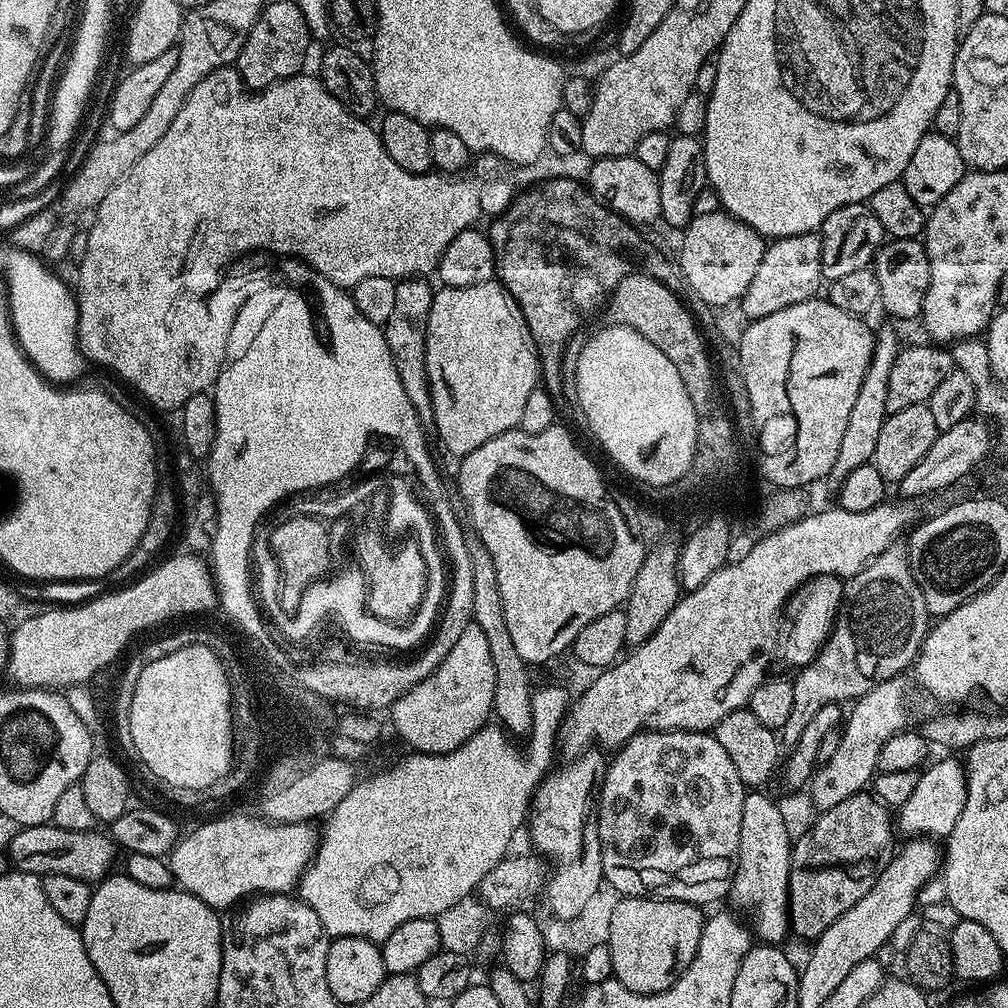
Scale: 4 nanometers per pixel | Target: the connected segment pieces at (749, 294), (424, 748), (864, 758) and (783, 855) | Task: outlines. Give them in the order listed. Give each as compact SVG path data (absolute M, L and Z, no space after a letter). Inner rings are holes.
M807 232L806 234L798 234L797 236L787 236L786 238L782 238L781 240L773 240L767 245L767 247L765 247L762 262L758 262L758 271L754 273L754 282L750 282L750 286L746 290L746 294L744 295L744 299L742 301L744 312L749 321L754 321L758 318L762 318L766 314L774 314L774 310L786 310L786 306L794 306L795 304L797 304L798 302L802 302L803 300L813 299L813 297L815 297L817 293L819 293L816 291L819 290L820 284L822 288L822 277L820 274L820 238L816 232Z
M469 623L462 634L458 634L458 642L450 646L450 654L442 658L439 666L429 674L422 682L418 682L406 694L402 694L392 703L390 715L396 732L409 744L409 749L423 754L429 752L437 756L458 750L470 739L475 732L489 723L493 715L492 703L494 702L494 661L490 658L490 645L486 642L486 634L478 630L478 626Z
M903 679L883 680L851 705L852 713L847 713L842 724L838 750L834 750L830 762L817 767L811 781L812 804L816 810L825 812L838 802L865 791L877 775L878 754L882 754L882 746L896 732L903 732L908 724L908 692L904 689Z
M760 790L749 791L742 802L742 834L738 842L736 873L732 875L730 900L745 912L743 915L750 921L757 941L780 946L790 936L788 879L794 836L788 833L783 810L764 794Z

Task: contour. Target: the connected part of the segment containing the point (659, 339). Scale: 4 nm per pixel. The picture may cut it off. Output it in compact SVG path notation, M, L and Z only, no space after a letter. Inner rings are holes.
M643 270L634 271L622 278L622 282L618 282L618 286L611 289L610 296L612 301L608 304L608 312L613 316L611 319L615 323L630 326L638 330L638 334L650 338L650 342L654 342L654 346L658 346L658 350L662 350L662 354L666 354L666 358L674 362L678 374L682 374L682 382L694 406L698 410L707 409L708 399L712 396L714 364L712 360L708 361L710 352L709 349L708 352L704 349L705 337L702 335L697 317L690 311L689 306L687 308L680 301L681 297L669 290L661 280L657 280L655 275Z

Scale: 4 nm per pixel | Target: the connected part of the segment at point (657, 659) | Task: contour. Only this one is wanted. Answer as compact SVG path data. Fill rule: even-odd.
M885 502L882 504L879 504L878 506L874 506L874 510L866 510L865 512L847 512L842 507L839 506L829 506L823 511L813 511L811 514L805 514L803 517L801 517L800 520L794 521L794 523L788 525L785 528L779 529L777 532L771 532L769 535L761 535L759 539L757 539L756 545L752 550L750 550L750 554L747 555L745 559L743 559L742 562L734 562L733 564L725 564L724 567L720 568L715 572L714 574L710 574L710 578L706 578L706 582L702 582L702 586L698 586L694 591L692 592L684 592L683 595L681 595L680 601L674 606L674 610L670 610L670 614L666 614L666 622L662 622L662 626L658 626L658 630L654 630L654 634L650 634L650 638L646 638L646 642L642 642L641 644L635 645L625 655L623 658L616 661L615 664L612 665L611 668L605 668L603 671L599 673L600 676L597 678L596 681L593 682L592 685L589 686L588 689L585 690L584 693L581 694L580 697L573 699L571 701L570 707L568 709L568 715L565 716L563 724L560 726L560 735L558 737L558 752L559 755L564 755L564 758L575 758L580 756L583 752L589 751L593 746L596 746L596 743L600 744L612 744L615 745L617 743L616 740L616 716L632 716L632 724L633 729L636 730L655 730L658 732L707 732L711 733L713 729L715 729L715 726L718 722L722 722L722 718L726 718L726 714L730 714L734 710L738 710L739 708L745 707L748 703L748 699L752 697L754 694L754 690L756 687L758 687L763 680L766 678L766 673L764 672L768 668L768 655L771 654L772 651L774 653L777 651L778 648L778 636L776 640L776 619L778 621L781 619L782 613L785 611L785 605L788 603L788 601L791 599L792 595L795 594L796 591L799 590L799 588L807 582L807 580L810 580L818 575L834 575L839 576L841 578L851 578L853 576L856 576L861 572L867 564L873 560L875 556L878 554L882 554L886 551L886 549L893 547L897 543L896 540L900 536L900 531L905 528L905 530L911 529L913 525L917 523L918 517L916 517L916 507L917 505L912 502L899 502L900 504L891 504L891 502Z

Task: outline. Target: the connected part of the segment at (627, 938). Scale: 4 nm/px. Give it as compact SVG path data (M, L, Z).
M651 896L620 898L610 919L607 941L612 974L630 991L643 996L665 992L690 966L706 919L697 905L681 900L657 900Z

